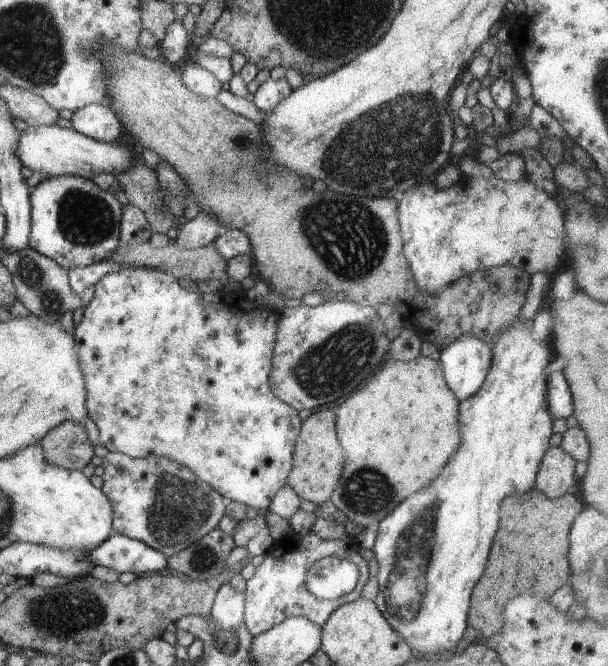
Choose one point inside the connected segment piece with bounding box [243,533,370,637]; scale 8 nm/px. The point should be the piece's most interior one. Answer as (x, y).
(277, 591)

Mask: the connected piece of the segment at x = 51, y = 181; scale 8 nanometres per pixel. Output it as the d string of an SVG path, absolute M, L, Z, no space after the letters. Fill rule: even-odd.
M62 175L42 180L30 193L31 232L29 247L57 262L64 270L84 268L96 262L108 261L112 252L118 250L122 205L110 192L102 189L86 178Z

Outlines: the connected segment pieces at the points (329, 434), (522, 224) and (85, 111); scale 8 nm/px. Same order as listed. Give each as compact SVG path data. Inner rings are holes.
M333 406L314 410L310 417L301 422L300 436L296 439L294 462L286 485L300 498L320 507L331 500L345 463L345 453L340 446L335 426Z
M492 174L492 176L488 176L488 178L484 176L468 177L468 182L460 182L458 179L454 184L452 184L452 186L440 189L437 189L435 181L429 181L426 182L426 184L412 186L412 188L408 188L408 190L402 194L402 198L397 201L398 208L396 208L396 210L398 210L398 224L400 224L400 234L404 241L403 253L408 261L408 266L410 266L414 280L416 280L416 286L418 286L422 292L426 292L426 294L436 296L436 294L440 294L448 284L456 282L456 280L463 276L485 271L489 268L496 268L497 266L505 264L514 266L514 268L518 268L518 270L524 270L524 272L527 272L529 275L533 275L538 272L546 274L546 272L548 272L548 274L550 274L550 280L554 280L552 272L556 270L556 266L558 266L560 259L562 259L562 254L565 252L566 238L565 211L559 198L551 198L539 183L534 183L526 177L520 178L517 182L512 182L512 180L502 180L501 178L498 178L496 174Z
M97 104L78 109L70 122L73 130L104 142L116 140L124 131L118 116L110 108Z

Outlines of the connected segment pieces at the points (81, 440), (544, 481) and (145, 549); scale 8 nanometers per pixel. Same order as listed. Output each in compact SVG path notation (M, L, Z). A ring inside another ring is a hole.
M66 420L43 436L40 444L50 464L81 471L92 460L94 444L86 434L84 423Z
M560 447L546 450L536 475L536 490L551 499L568 494L568 490L577 485L576 463L577 460Z
M116 532L88 552L88 560L92 564L106 566L118 573L132 572L137 575L162 570L167 559L144 542Z

